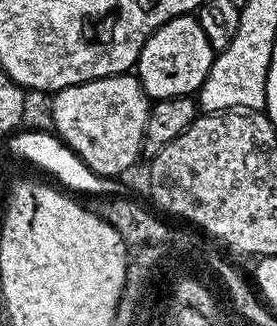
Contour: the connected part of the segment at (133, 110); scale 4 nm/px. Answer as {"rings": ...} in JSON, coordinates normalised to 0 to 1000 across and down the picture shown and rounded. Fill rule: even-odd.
{"rings":[[[462,221],[412,239],[354,239],[307,258],[195,279],[184,362],[199,371],[195,408],[350,537],[437,540],[498,485],[516,454],[516,408],[531,390],[538,304],[484,224]]]}

